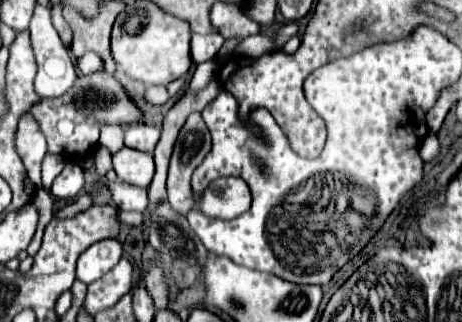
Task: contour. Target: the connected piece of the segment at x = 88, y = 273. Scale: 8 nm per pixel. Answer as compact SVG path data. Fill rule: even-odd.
M103 239L81 253L77 261L77 279L93 283L111 271L123 257L123 245L117 239Z

